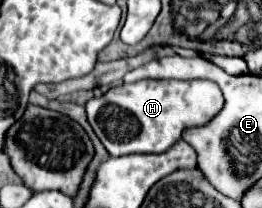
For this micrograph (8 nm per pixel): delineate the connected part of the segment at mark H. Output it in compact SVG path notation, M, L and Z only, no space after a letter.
M139 80L113 86L107 94L91 98L85 104L87 120L109 156L165 152L181 138L185 128L203 126L221 108L223 94L209 80Z

